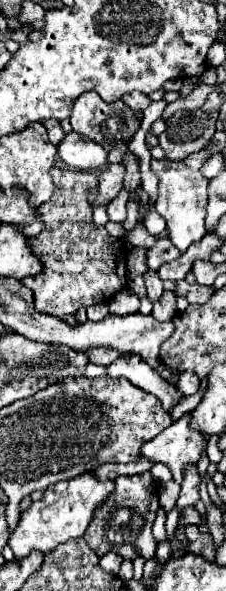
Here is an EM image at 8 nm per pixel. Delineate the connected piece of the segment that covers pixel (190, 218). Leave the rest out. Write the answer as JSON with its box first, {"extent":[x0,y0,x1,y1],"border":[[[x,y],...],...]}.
{"extent":[151,149,209,253],"border":[[[203,149],[199,153],[189,155],[185,161],[151,161],[151,171],[159,177],[159,197],[155,203],[157,213],[165,219],[169,239],[173,245],[185,253],[191,243],[197,243],[207,233],[205,229],[205,205],[207,205],[207,185],[209,181],[203,179],[201,167],[209,159],[209,153]]]}

